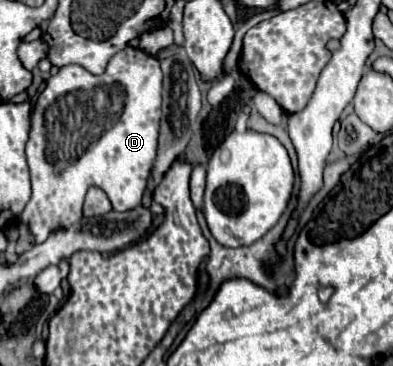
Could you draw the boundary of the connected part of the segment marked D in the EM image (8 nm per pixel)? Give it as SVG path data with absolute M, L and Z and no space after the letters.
M125 47L115 53L107 71L99 77L81 65L65 65L47 81L47 87L37 95L31 117L27 163L31 169L33 195L21 213L21 223L31 229L37 243L43 243L51 231L57 231L65 223L71 225L83 217L83 199L91 185L105 187L113 211L131 211L141 203L159 147L161 89L163 73L158 58L137 47Z

